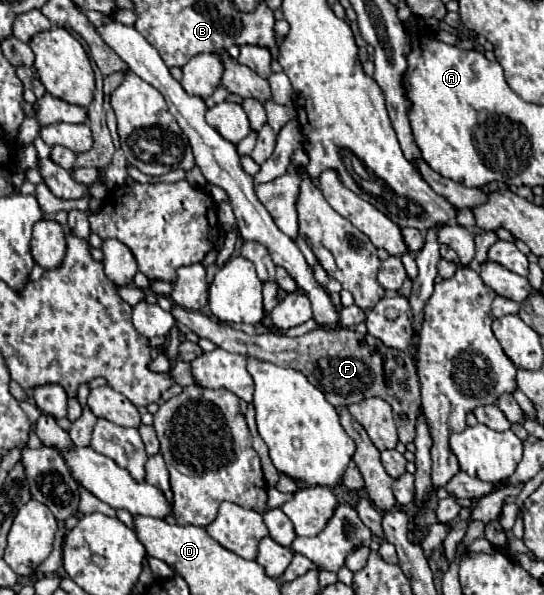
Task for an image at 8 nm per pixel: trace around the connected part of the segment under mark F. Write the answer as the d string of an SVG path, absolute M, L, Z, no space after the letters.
M172 306L172 316L176 318L178 324L198 334L198 338L206 338L226 352L236 352L242 356L252 354L256 358L274 362L278 366L300 370L318 390L326 394L326 400L334 404L336 408L350 406L368 396L384 398L394 410L400 442L408 444L414 440L416 436L414 422L416 422L418 408L420 408L420 384L418 384L416 366L410 360L410 354L406 354L404 350L388 348L376 338L368 334L358 334L356 330L350 330L350 328L344 328L344 330L340 328L336 332L326 332L318 328L298 338L286 338L286 336L276 336L276 334L250 336L250 334L244 334L242 330L224 328L218 322L210 320L206 314L196 312L196 310Z

